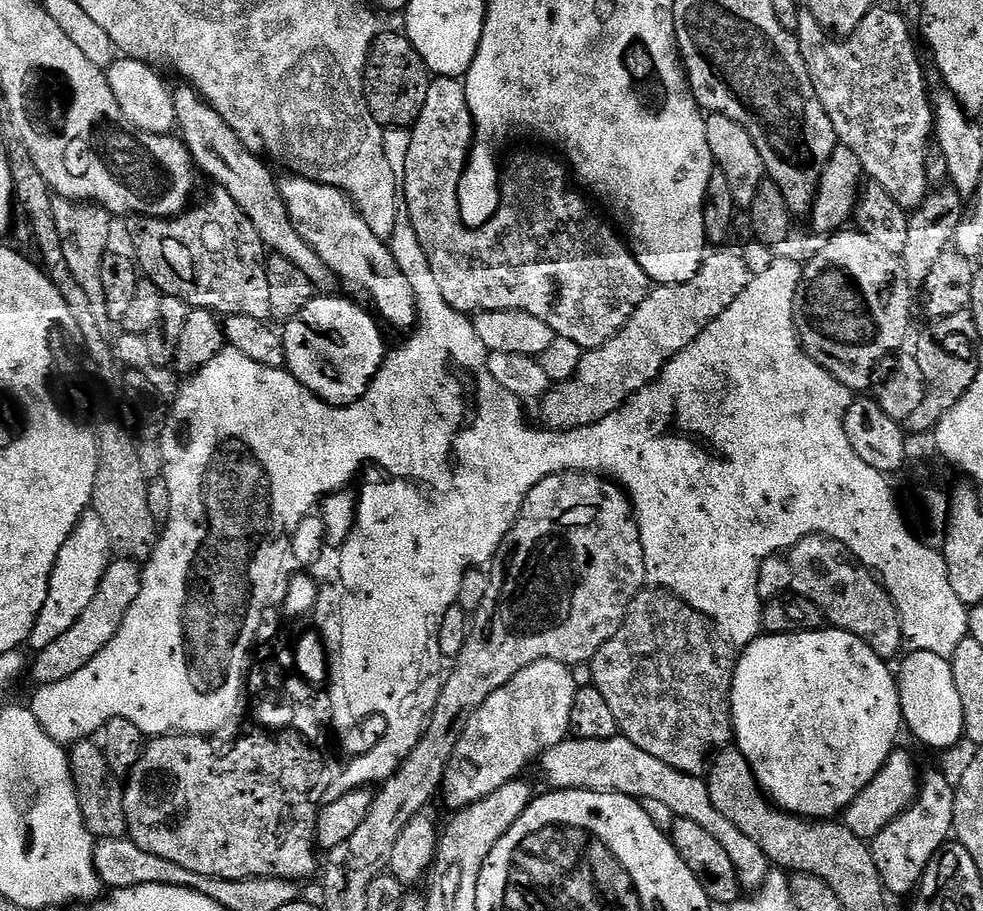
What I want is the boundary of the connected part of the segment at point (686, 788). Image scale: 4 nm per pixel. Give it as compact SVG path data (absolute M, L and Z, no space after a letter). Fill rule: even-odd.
M617 734L615 736L610 737L608 740L589 740L587 738L569 738L567 740L563 740L562 742L558 742L553 746L553 748L548 748L546 751L542 753L539 757L538 765L540 764L540 768L544 771L544 776L546 779L549 780L551 787L553 789L559 790L561 788L591 788L593 790L619 790L622 792L629 793L637 798L645 798L644 796L648 796L653 792L654 795L660 796L660 800L662 803L665 804L668 808L677 808L680 811L679 815L684 818L691 817L693 814L695 819L700 821L701 826L707 828L709 832L715 834L720 843L723 844L725 850L730 854L730 858L734 862L734 866L736 867L736 875L741 883L741 885L748 886L748 884L752 884L751 886L758 886L763 883L765 876L768 875L770 871L770 861L767 856L764 855L764 849L761 848L760 844L757 840L751 840L750 837L746 835L745 832L742 831L740 828L736 828L734 826L734 822L730 822L723 816L717 808L712 807L712 803L710 802L710 798L708 797L708 785L705 783L703 779L699 775L696 774L689 774L687 772L680 772L676 768L671 768L669 764L666 762L662 762L658 758L654 758L654 754L650 754L647 752L643 746L641 746L635 739L629 738L627 735L626 737L623 734Z

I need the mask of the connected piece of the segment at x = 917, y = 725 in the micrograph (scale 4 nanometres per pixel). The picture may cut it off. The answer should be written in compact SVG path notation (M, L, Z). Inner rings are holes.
M930 650L921 652L909 651L908 657L898 667L898 683L900 685L900 704L904 710L905 725L924 744L932 748L952 748L959 740L965 739L964 734L964 699L958 690L958 682L954 678L952 661L942 654L934 654Z

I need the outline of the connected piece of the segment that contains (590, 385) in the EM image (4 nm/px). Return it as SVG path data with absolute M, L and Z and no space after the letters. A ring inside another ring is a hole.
M726 245L715 247L718 249L714 251L711 249L704 259L701 260L698 271L689 279L672 284L655 285L645 295L644 300L627 313L626 319L619 325L621 328L605 344L600 344L597 348L590 349L581 358L580 362L578 360L578 367L575 369L571 379L553 383L549 387L542 397L542 403L544 403L544 416L549 420L547 423L553 429L567 430L577 425L587 424L597 415L595 412L611 396L618 395L627 384L637 383L636 385L639 385L645 378L659 377L660 371L684 349L686 344L691 342L704 329L709 320L712 320L718 314L722 314L722 310L726 306L730 306L730 302L748 284L750 271L748 272L748 264L743 252L736 246Z

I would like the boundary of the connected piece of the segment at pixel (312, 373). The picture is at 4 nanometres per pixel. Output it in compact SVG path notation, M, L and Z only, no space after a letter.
M316 296L307 300L295 309L297 312L282 329L287 367L321 400L351 402L372 383L385 357L386 345L376 325L377 317L344 296Z

